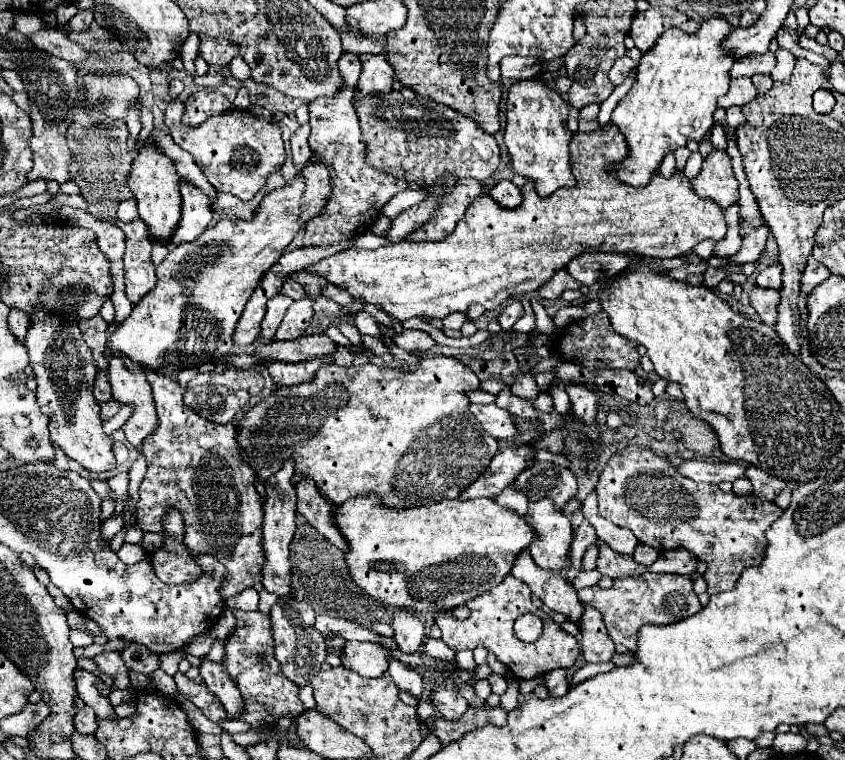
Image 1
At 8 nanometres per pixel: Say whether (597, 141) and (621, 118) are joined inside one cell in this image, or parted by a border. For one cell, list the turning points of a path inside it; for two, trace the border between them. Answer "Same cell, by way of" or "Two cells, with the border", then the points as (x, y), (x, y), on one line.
Two cells, with the border (610, 123), (616, 126), (617, 131), (624, 137), (628, 147), (624, 160), (614, 164), (613, 177), (618, 182), (630, 185)

